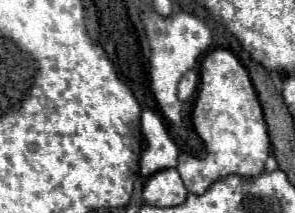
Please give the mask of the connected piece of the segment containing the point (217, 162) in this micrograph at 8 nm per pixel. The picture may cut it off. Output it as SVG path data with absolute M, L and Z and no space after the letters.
M212 50L202 62L200 92L192 114L194 128L206 144L206 158L182 154L178 158L178 174L192 194L204 194L218 178L240 174L258 176L264 172L264 162L270 154L270 140L260 102L252 88L250 76L240 60L230 50Z

